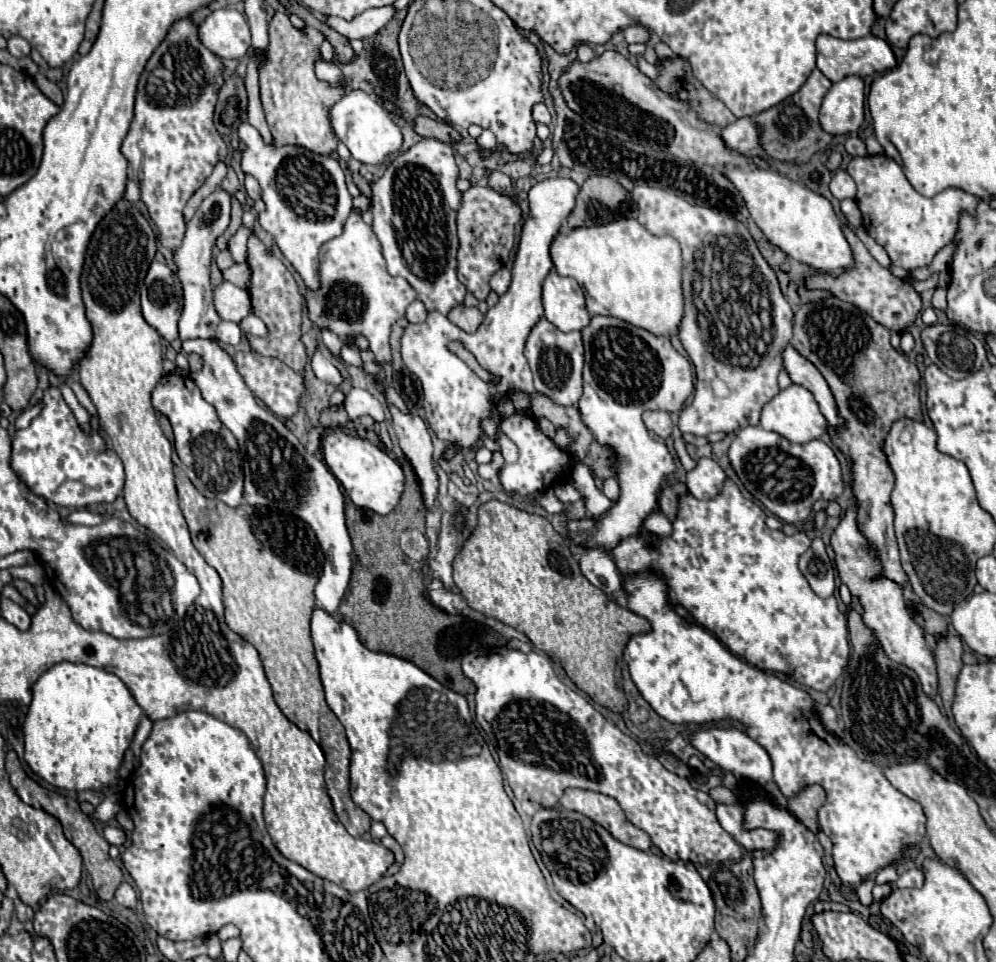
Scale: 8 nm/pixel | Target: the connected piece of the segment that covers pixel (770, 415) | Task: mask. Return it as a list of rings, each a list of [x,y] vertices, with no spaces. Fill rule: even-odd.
[[[792,384],[786,390],[780,390],[770,402],[766,402],[766,406],[762,408],[762,414],[760,414],[760,426],[764,430],[778,432],[780,436],[788,438],[790,442],[798,442],[798,444],[820,438],[828,428],[824,416],[820,414],[818,402],[814,400],[814,394],[810,394],[810,390],[806,390],[804,386],[798,386],[798,384]]]

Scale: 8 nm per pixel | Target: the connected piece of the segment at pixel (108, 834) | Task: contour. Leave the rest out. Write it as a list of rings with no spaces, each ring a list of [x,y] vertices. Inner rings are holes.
[[[104,826],[104,830],[102,830],[102,836],[104,836],[104,840],[108,842],[108,844],[114,844],[114,846],[120,846],[120,844],[124,844],[124,840],[126,840],[126,834],[124,834],[124,830],[120,830],[120,828],[114,828],[114,826]]]

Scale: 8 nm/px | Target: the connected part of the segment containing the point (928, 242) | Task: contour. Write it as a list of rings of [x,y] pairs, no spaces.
[[[884,154],[852,158],[848,164],[848,174],[858,186],[856,204],[862,212],[864,228],[880,246],[884,246],[892,264],[906,270],[930,266],[934,254],[954,240],[960,212],[974,214],[978,206],[976,196],[958,188],[946,188],[932,198],[918,194],[904,176],[902,168]]]

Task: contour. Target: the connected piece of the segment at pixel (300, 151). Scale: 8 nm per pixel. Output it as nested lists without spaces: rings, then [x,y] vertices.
[[[240,124],[238,136],[242,142],[242,170],[252,174],[262,186],[262,200],[266,204],[266,212],[258,216],[262,228],[274,236],[280,252],[302,276],[306,288],[318,290],[320,246],[342,234],[342,226],[352,212],[344,170],[332,156],[314,154],[300,146],[268,146],[250,124]]]

